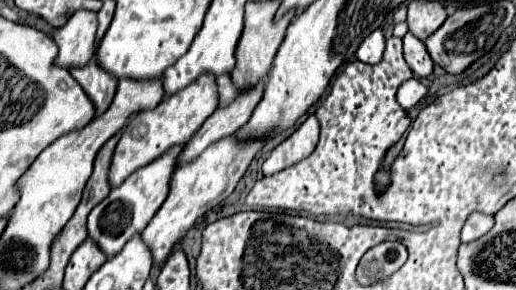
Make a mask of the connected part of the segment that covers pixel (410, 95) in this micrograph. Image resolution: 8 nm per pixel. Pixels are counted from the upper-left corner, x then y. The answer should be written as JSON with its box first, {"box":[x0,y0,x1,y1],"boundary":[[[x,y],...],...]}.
{"box":[396,78,427,110],"boundary":[[[413,78],[413,80],[407,80],[407,82],[399,88],[396,98],[397,102],[399,102],[405,110],[409,110],[409,108],[413,108],[425,94],[427,94],[427,86],[423,86],[417,78]]]}

